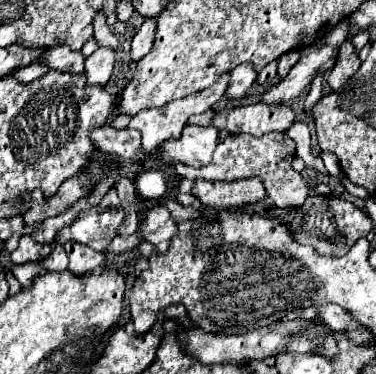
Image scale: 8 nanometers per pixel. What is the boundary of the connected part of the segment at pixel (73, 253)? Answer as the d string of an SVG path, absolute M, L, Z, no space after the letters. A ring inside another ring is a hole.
M66 241L64 249L66 249L68 257L70 257L68 269L72 273L76 273L76 275L100 269L104 265L104 259L106 259L104 251L92 251L86 245L80 245L76 241Z

